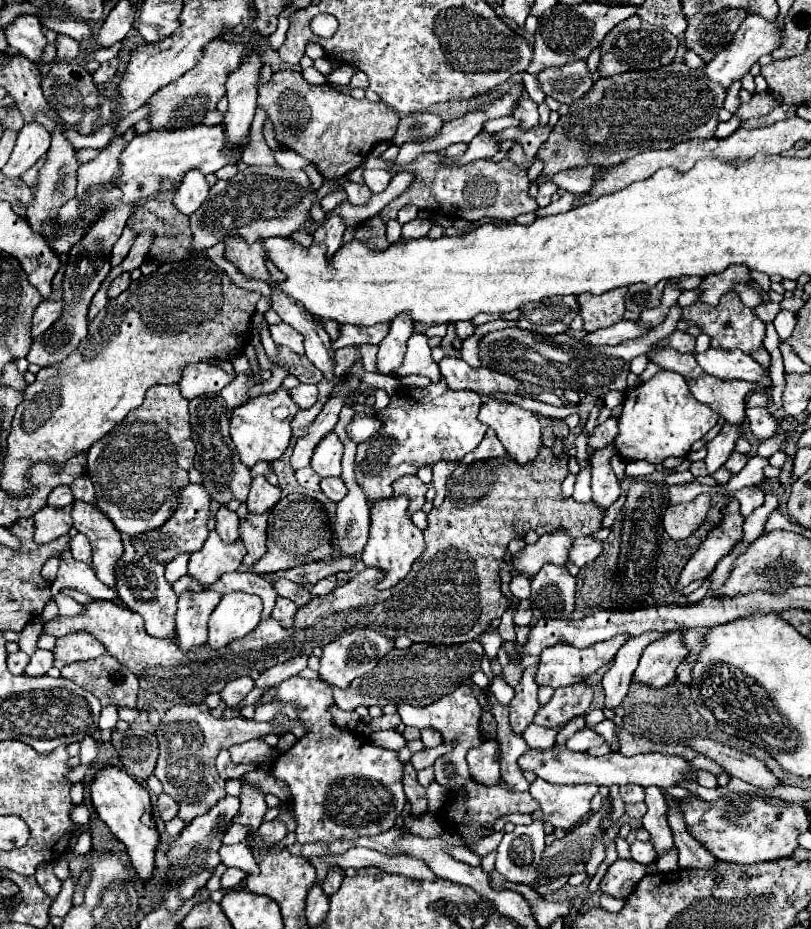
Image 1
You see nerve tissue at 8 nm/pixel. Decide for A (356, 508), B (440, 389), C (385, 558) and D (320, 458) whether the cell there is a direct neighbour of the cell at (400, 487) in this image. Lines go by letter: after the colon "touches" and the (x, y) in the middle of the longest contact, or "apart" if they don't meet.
A: apart
B: touches (398, 478)
C: touches (408, 499)
D: apart

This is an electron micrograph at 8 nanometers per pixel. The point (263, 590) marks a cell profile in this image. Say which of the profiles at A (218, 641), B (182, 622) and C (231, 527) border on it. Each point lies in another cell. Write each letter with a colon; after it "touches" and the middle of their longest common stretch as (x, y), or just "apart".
A: touches (248, 593)
B: touches (213, 590)
C: apart

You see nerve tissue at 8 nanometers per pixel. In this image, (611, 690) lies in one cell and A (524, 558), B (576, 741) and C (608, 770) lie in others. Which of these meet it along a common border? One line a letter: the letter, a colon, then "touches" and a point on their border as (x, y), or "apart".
A: apart
B: apart
C: apart

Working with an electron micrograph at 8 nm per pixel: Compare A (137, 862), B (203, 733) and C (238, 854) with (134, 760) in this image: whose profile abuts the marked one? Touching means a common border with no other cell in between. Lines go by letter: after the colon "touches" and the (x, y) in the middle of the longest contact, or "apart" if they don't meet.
A: touches (130, 775)
B: touches (158, 752)
C: apart

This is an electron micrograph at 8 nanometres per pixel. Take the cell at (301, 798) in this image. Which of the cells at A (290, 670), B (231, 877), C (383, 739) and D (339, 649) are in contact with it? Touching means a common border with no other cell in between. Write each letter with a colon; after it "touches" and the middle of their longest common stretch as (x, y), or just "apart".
A: touches (287, 679)
B: apart
C: touches (378, 746)
D: touches (324, 681)

